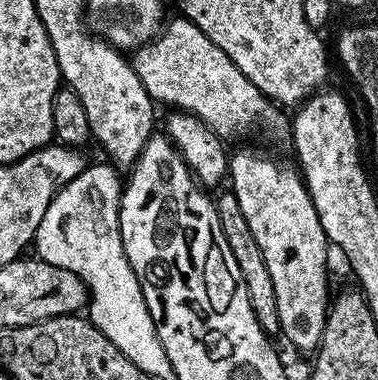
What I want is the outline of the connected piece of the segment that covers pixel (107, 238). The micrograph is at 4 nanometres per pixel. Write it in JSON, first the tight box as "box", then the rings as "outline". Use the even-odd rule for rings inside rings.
{"box":[35,163,143,309],"outline":[[[90,163],[79,178],[57,189],[35,237],[36,259],[51,262],[51,266],[63,266],[63,270],[71,270],[79,276],[89,290],[94,309],[120,306],[133,300],[135,295],[143,297],[139,278],[135,278],[135,270],[131,270],[131,262],[127,262],[119,230],[123,176],[112,163],[104,163]]]}

